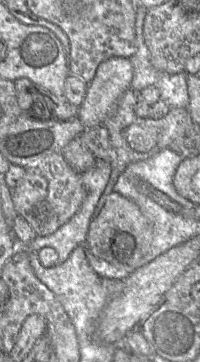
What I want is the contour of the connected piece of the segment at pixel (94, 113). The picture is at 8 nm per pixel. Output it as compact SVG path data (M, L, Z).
M112 57L98 65L76 115L85 128L103 125L122 95L131 89L132 77L128 58Z

